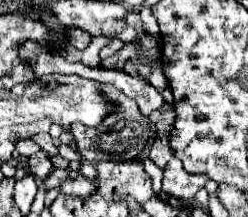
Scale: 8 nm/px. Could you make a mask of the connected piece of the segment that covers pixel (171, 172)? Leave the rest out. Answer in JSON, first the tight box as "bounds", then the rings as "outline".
{"bounds":[163,159,209,201],"outline":[[[171,159],[165,167],[163,191],[171,197],[181,199],[181,201],[191,201],[195,197],[195,193],[205,187],[207,179],[209,177],[205,177],[205,175],[187,173],[179,159]]]}

